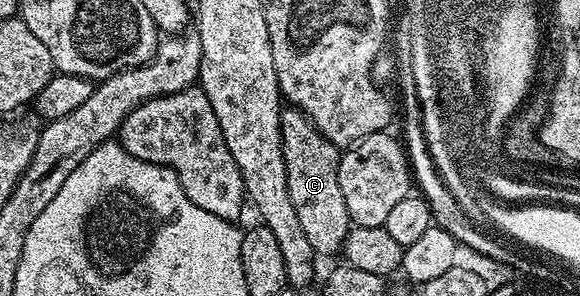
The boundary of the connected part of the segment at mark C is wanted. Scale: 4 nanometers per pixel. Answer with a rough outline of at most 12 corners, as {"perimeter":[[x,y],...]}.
{"perimeter":[[300,109],[281,110],[287,191],[314,254],[351,228],[342,150]]}

